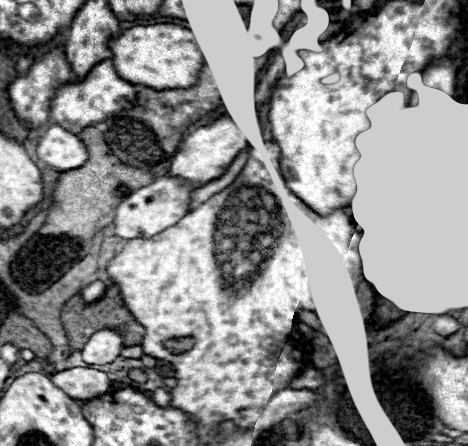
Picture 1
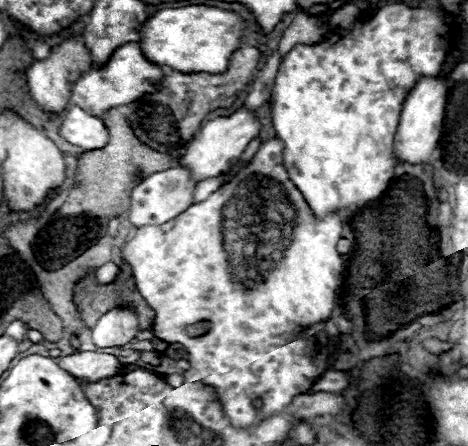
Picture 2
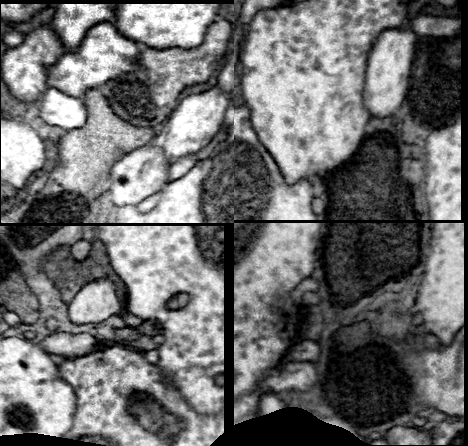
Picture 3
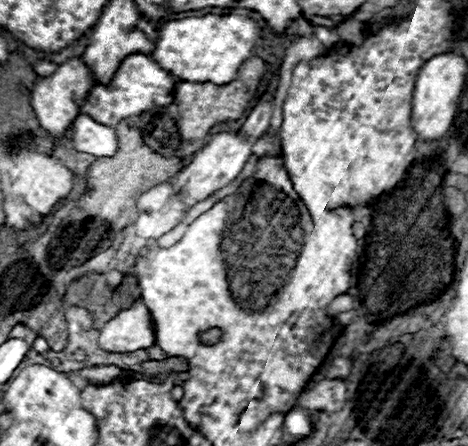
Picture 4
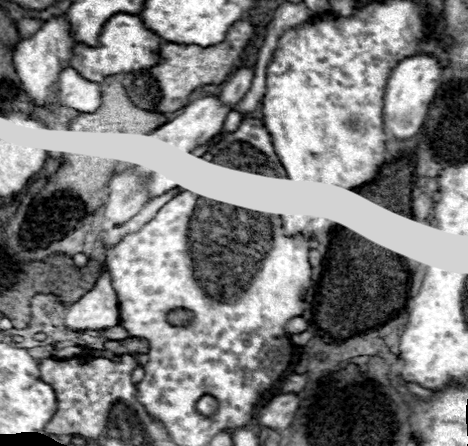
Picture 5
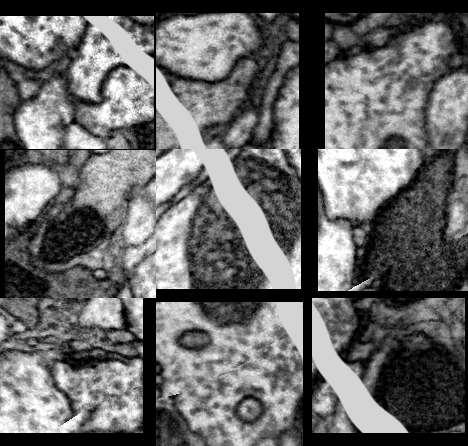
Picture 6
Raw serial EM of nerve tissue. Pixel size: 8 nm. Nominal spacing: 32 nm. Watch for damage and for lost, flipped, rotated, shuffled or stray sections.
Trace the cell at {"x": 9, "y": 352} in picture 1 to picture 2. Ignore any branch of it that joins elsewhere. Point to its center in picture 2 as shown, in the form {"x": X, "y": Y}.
{"x": 17, "y": 330}

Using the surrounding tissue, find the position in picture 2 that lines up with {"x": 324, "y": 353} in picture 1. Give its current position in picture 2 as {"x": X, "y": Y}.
{"x": 346, "y": 357}

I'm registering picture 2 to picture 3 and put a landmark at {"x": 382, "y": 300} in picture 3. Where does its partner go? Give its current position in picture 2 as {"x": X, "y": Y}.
{"x": 418, "y": 333}

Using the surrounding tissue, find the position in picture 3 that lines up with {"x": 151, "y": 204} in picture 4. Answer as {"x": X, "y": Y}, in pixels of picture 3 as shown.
{"x": 126, "y": 172}

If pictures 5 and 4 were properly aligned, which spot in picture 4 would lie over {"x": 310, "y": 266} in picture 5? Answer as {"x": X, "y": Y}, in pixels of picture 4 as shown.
{"x": 355, "y": 239}

